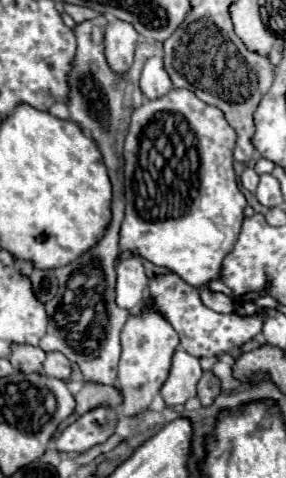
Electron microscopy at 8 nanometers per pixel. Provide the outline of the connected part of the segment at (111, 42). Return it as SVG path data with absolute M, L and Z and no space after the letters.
M113 21L105 29L105 55L113 71L127 71L133 63L133 51L139 33L127 21Z

